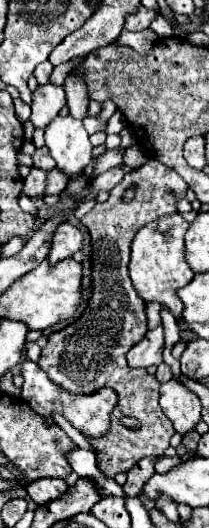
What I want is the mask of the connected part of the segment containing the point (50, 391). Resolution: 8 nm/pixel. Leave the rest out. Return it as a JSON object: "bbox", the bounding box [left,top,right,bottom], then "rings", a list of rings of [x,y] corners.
{"bbox":[22,361,118,439],"rings":[[[34,361],[22,363],[22,377],[24,377],[22,397],[24,397],[24,401],[28,401],[28,405],[38,415],[52,417],[52,415],[58,413],[66,421],[70,421],[72,427],[78,429],[88,439],[96,439],[96,437],[102,437],[104,433],[108,433],[110,413],[114,411],[114,407],[118,403],[118,395],[116,395],[116,391],[110,391],[110,387],[102,387],[102,391],[94,391],[92,395],[80,395],[80,393],[64,391],[64,387],[52,383],[52,379],[48,379],[46,371],[42,371],[40,365],[34,363]]]}

